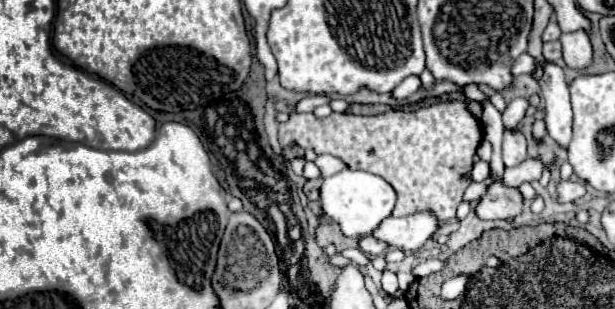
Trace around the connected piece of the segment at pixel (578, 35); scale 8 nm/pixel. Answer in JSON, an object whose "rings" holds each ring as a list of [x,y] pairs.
{"rings":[[[583,29],[573,31],[573,33],[561,33],[559,41],[563,45],[563,59],[569,67],[583,69],[591,63],[593,51],[591,51],[589,35]]]}

